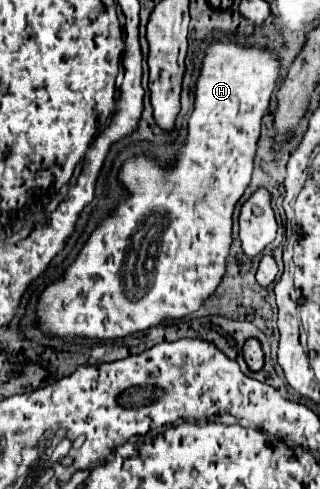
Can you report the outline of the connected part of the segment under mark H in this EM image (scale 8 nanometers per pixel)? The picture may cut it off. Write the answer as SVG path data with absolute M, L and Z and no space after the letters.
M235 44L209 46L197 80L195 110L189 118L187 142L179 150L177 166L165 170L145 156L123 164L119 180L125 184L129 198L89 236L85 248L63 278L49 284L39 296L37 314L45 332L67 340L77 336L101 340L121 338L157 326L167 318L189 316L215 292L223 278L225 258L231 246L233 208L251 180L261 118L267 112L277 76L279 64L275 54Z

